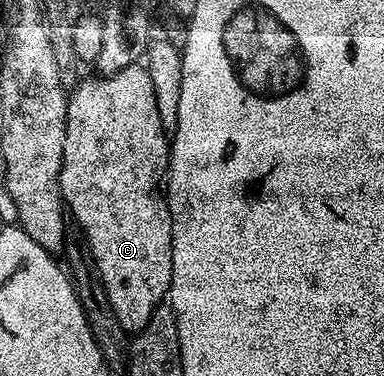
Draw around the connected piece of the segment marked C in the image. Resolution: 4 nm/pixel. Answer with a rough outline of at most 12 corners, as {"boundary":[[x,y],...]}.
{"boundary":[[146,66],[67,97],[59,192],[124,331],[168,298]]}

